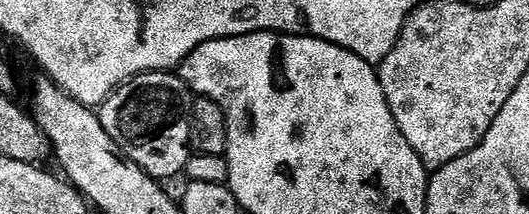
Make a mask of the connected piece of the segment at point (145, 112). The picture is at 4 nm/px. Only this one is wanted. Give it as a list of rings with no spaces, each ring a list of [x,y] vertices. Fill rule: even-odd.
[[[177,72],[140,73],[103,101],[98,118],[125,156],[155,179],[174,177],[185,170],[192,156],[192,90]]]

